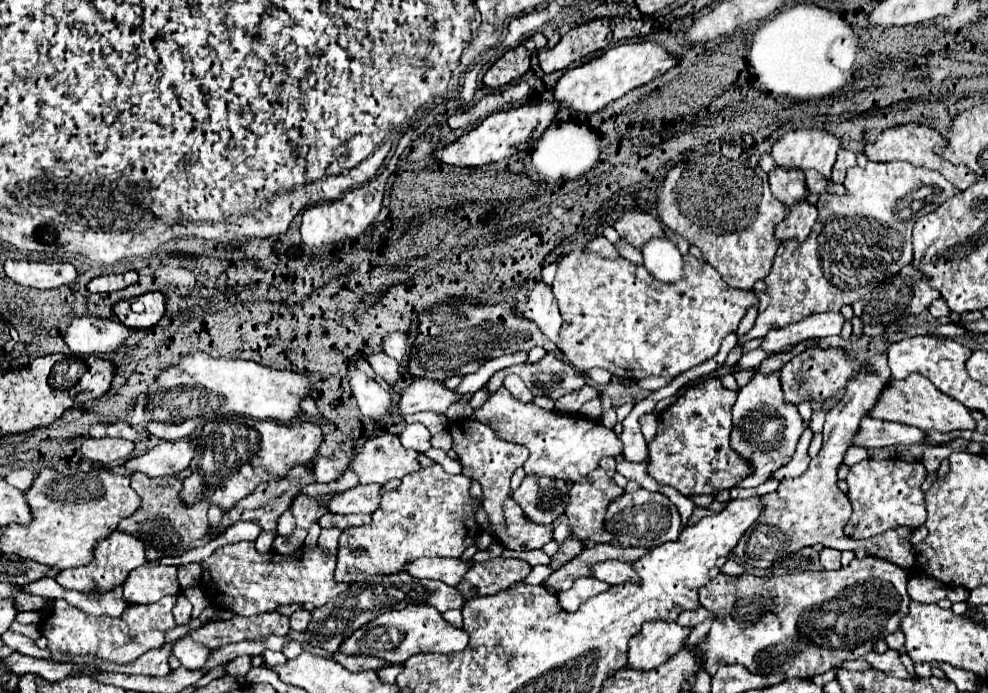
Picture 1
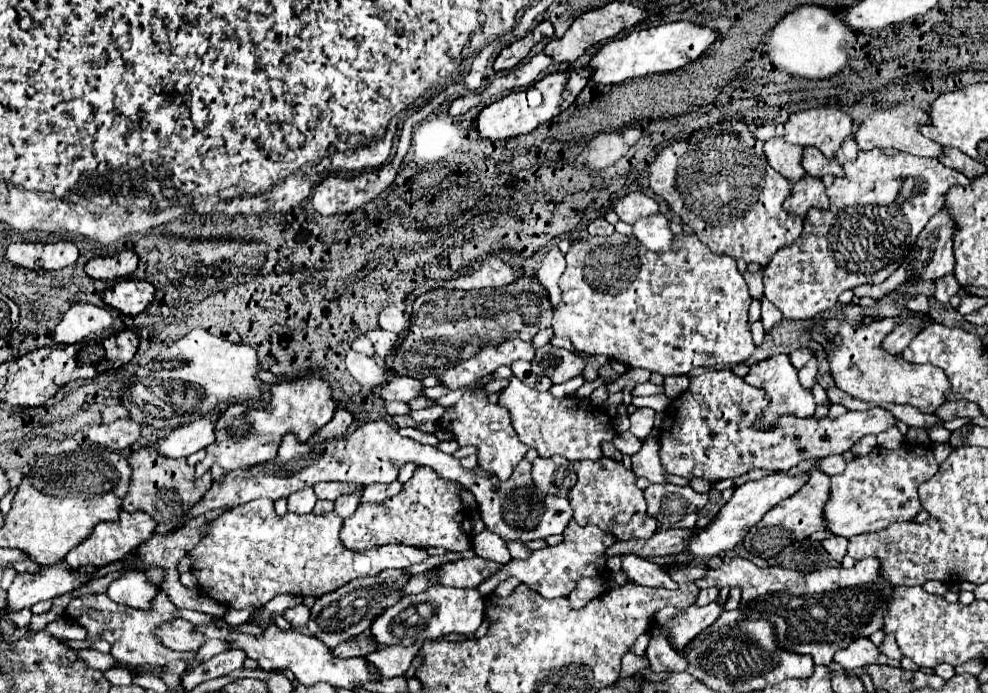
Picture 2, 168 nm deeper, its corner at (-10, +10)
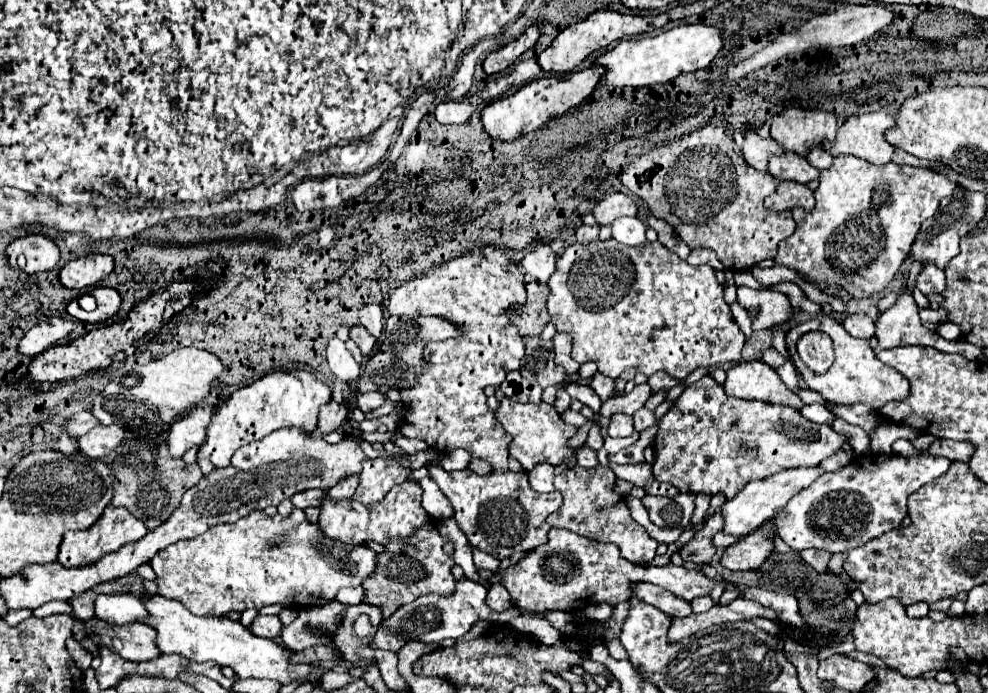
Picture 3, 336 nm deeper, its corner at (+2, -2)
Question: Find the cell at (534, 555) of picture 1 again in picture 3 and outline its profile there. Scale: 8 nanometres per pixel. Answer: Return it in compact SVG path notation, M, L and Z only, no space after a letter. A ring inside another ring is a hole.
M472 547L472 557L474 557L474 565L476 569L488 569L488 571L496 571L500 561L496 557L490 557L488 553L482 553L480 549Z

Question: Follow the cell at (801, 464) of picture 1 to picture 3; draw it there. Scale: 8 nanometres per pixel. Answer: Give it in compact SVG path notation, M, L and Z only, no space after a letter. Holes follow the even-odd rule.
M804 405L802 407L802 415L818 425L830 425L834 423L834 415L824 407L824 405Z

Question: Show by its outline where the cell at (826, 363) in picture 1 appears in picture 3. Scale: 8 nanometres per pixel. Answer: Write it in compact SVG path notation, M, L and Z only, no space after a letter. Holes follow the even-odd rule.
M770 347L770 349L766 349L764 353L762 353L762 361L766 363L766 365L770 365L770 367L780 367L784 361L786 361L786 357L784 355L780 355L774 347Z

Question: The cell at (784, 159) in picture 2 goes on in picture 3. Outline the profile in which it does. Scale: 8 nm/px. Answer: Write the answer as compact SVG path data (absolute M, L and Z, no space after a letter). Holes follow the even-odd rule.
M748 133L742 145L742 155L746 163L758 171L768 171L768 155L782 155L784 149L774 139L762 139L756 133Z

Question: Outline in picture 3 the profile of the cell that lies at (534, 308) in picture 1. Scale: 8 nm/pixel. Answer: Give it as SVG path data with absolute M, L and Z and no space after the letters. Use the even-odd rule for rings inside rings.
M538 243L530 247L520 261L526 273L542 283L548 283L550 275L554 273L554 263L556 263L556 255L548 243Z

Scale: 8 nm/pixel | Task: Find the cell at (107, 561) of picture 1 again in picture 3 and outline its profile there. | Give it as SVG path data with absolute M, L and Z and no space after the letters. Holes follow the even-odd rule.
M108 505L102 513L102 517L86 531L70 531L66 533L66 537L62 539L62 547L58 553L58 561L66 567L82 567L82 565L90 565L94 561L98 561L98 557L104 557L106 553L112 553L116 549L120 549L124 543L130 541L138 541L146 535L146 527L140 519L136 519L128 509L122 507L112 507Z

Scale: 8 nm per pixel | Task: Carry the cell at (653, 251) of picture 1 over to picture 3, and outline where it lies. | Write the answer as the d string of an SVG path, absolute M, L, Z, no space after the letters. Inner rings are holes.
M618 217L610 227L612 227L612 237L622 245L646 243L646 225L638 217Z

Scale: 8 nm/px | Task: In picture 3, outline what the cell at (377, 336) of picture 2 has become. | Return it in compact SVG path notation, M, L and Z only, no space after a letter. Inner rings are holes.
M354 325L350 329L350 339L360 347L360 351L364 353L364 357L368 357L376 345L376 339L362 327L362 325Z

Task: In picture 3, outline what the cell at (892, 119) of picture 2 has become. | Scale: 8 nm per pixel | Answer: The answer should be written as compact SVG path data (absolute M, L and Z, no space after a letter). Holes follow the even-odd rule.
M874 111L874 113L864 113L864 115L852 115L848 117L842 127L838 129L838 137L830 141L822 141L822 149L828 151L832 157L838 155L854 155L864 161L870 161L874 165L884 165L890 163L890 157L894 153L894 147L884 139L884 131L894 127L894 117L888 115L886 111Z

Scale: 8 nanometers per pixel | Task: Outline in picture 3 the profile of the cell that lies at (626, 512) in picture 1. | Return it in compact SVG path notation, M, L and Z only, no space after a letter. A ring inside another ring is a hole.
M678 493L678 497L654 497L646 495L642 499L650 521L658 527L682 527L690 525L690 517L694 511L694 495Z

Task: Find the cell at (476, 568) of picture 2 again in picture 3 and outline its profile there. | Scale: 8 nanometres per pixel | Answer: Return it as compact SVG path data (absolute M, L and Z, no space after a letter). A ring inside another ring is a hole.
M430 517L430 523L418 529L410 541L390 541L390 545L384 545L384 553L378 553L378 569L366 577L362 583L364 587L364 603L376 605L382 609L382 621L374 635L374 639L368 643L372 649L384 649L384 651L398 651L406 641L398 637L398 633L386 631L382 625L384 621L398 611L402 605L428 595L450 595L454 591L454 577L452 577L452 565L454 565L454 543L450 543L446 537L438 533L438 519Z

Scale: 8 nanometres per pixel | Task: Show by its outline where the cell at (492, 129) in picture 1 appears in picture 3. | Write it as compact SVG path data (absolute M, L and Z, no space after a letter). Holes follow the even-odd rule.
M592 65L584 71L572 73L572 77L570 75L568 77L542 77L542 79L530 81L514 95L502 97L502 99L486 105L482 111L482 123L494 139L502 139L502 141L518 139L526 133L540 129L546 121L560 117L568 109L572 109L572 107L580 105L584 99L588 99L592 95L592 91L596 89L596 85L600 83L602 75L604 75L604 69L600 65Z

